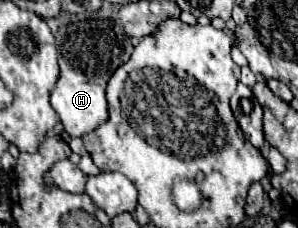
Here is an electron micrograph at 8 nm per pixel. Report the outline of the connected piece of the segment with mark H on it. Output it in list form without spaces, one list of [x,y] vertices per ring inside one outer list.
[[[87,19],[59,27],[55,41],[59,49],[61,73],[51,89],[51,107],[57,111],[65,131],[71,137],[81,137],[83,133],[93,131],[99,123],[107,121],[105,85],[115,69],[131,57],[131,37],[123,31],[119,21]]]

